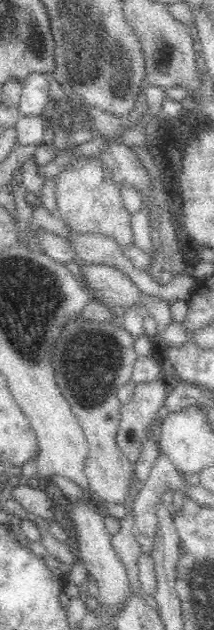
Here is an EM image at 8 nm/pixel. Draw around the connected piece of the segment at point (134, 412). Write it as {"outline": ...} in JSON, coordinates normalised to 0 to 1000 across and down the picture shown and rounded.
{"outline":[[[780,600],[654,610],[607,638],[561,646],[561,675],[542,687],[542,702],[617,735],[631,735],[654,722],[678,684],[720,670],[729,654],[762,646],[804,605],[799,600]]]}

